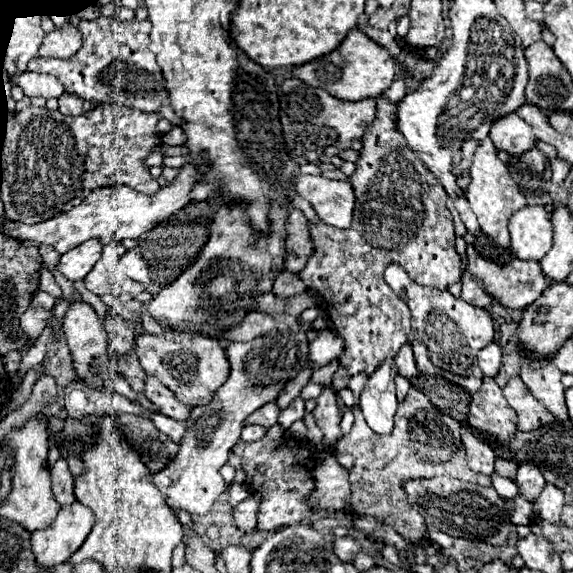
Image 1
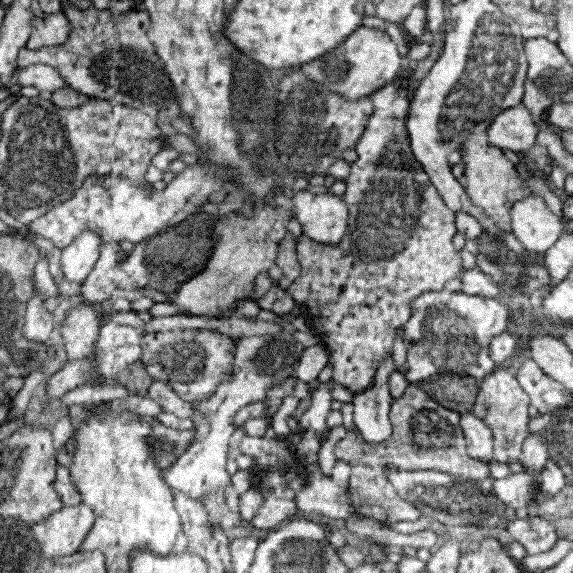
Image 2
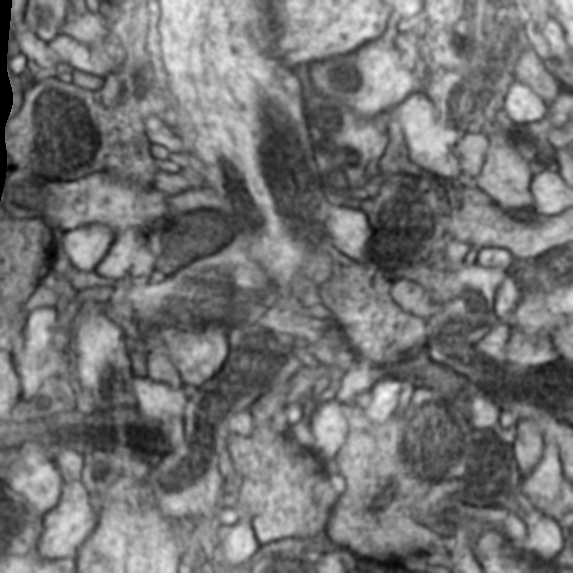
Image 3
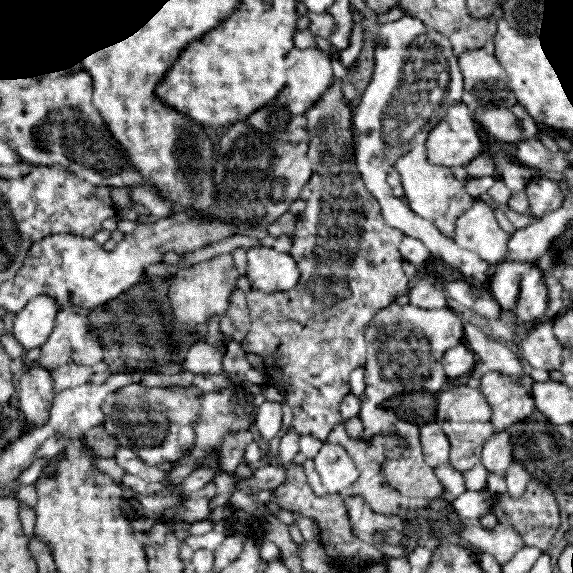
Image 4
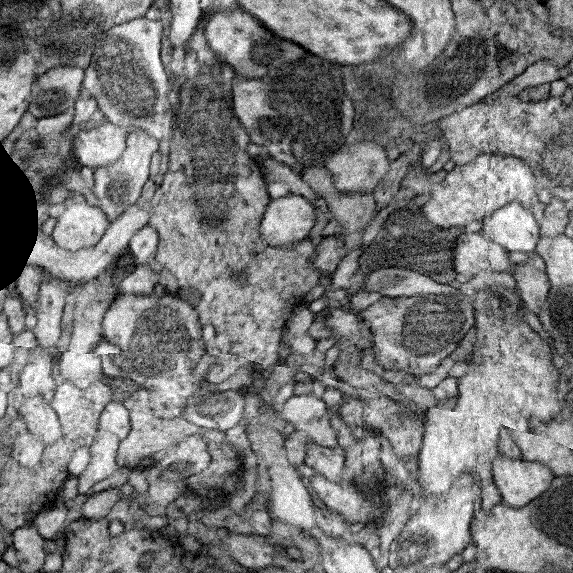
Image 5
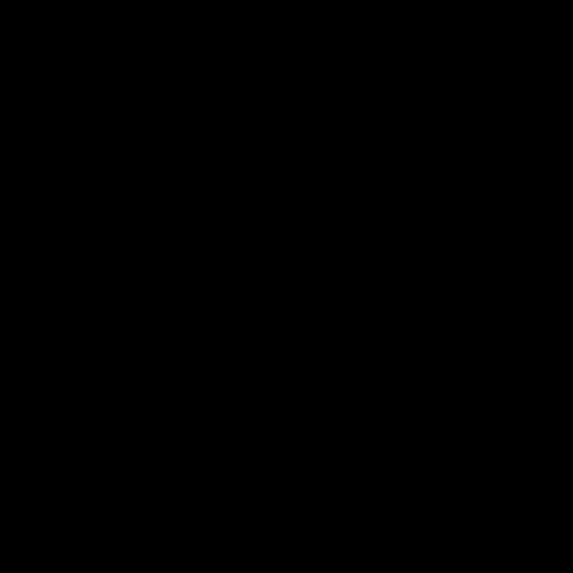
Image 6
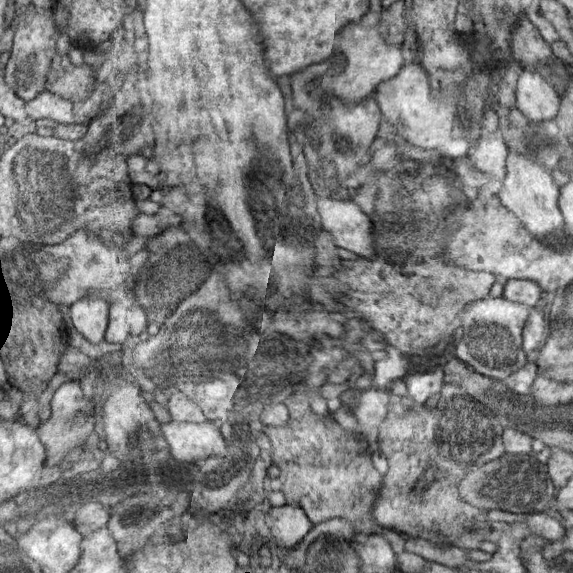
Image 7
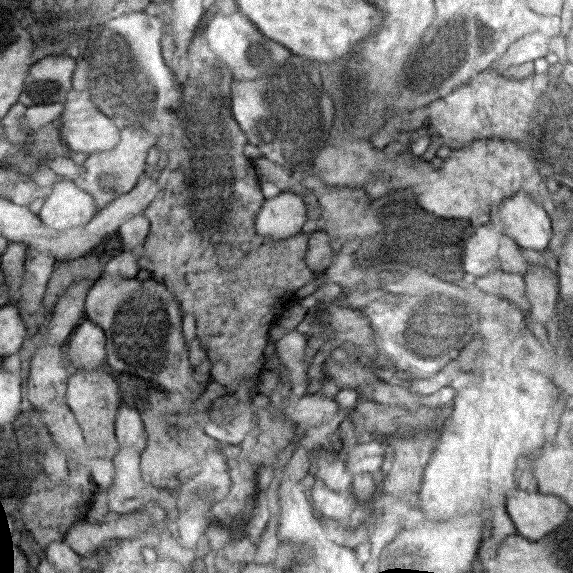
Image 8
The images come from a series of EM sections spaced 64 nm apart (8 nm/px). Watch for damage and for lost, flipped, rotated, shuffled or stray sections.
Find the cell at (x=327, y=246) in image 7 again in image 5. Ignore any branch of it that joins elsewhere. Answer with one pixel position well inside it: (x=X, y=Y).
(x=330, y=252)

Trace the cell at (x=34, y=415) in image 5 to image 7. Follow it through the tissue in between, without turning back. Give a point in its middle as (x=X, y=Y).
(x=563, y=466)

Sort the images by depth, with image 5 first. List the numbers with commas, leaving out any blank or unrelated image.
5, 8, 4, 2, 1, 3, 7

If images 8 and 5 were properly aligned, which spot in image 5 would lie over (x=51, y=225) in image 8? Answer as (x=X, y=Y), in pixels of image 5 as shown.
(x=64, y=245)

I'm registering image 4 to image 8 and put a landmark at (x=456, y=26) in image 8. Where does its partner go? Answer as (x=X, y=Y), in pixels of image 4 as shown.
(x=70, y=118)

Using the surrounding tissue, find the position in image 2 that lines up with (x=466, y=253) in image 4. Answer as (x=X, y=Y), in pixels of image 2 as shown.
(x=518, y=241)

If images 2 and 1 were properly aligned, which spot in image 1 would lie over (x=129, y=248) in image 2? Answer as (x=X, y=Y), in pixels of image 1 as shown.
(x=131, y=244)

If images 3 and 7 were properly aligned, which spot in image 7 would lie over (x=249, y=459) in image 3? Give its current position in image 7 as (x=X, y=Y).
(x=291, y=446)

